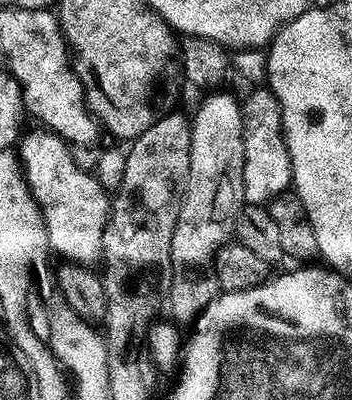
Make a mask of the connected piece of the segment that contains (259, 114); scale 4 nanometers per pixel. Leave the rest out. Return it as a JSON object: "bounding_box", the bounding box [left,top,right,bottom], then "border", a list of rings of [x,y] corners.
{"bounding_box":[242,87,292,205],"border":[[[252,87],[247,97],[242,97],[243,145],[243,199],[247,204],[266,205],[273,197],[292,187],[289,150],[283,137],[281,106],[270,87]]]}

